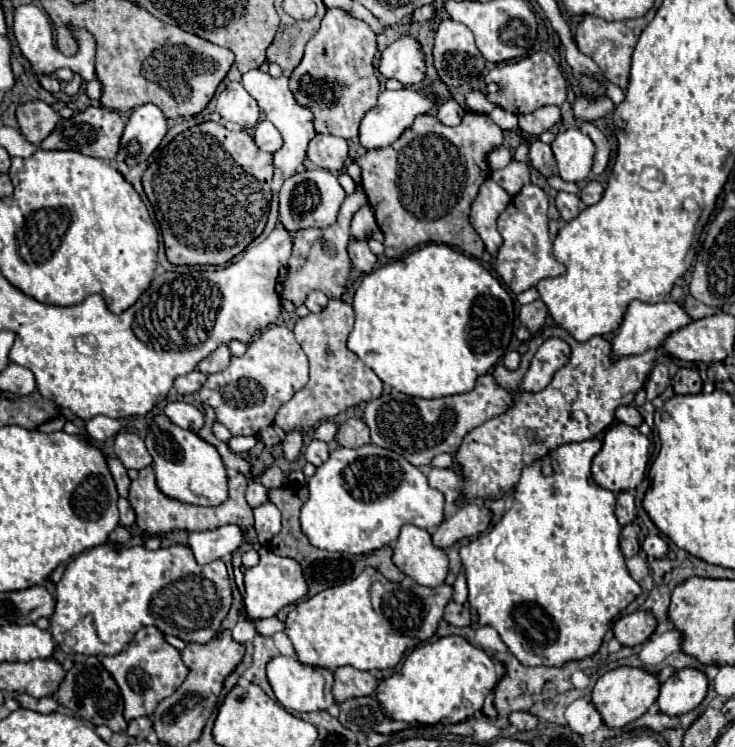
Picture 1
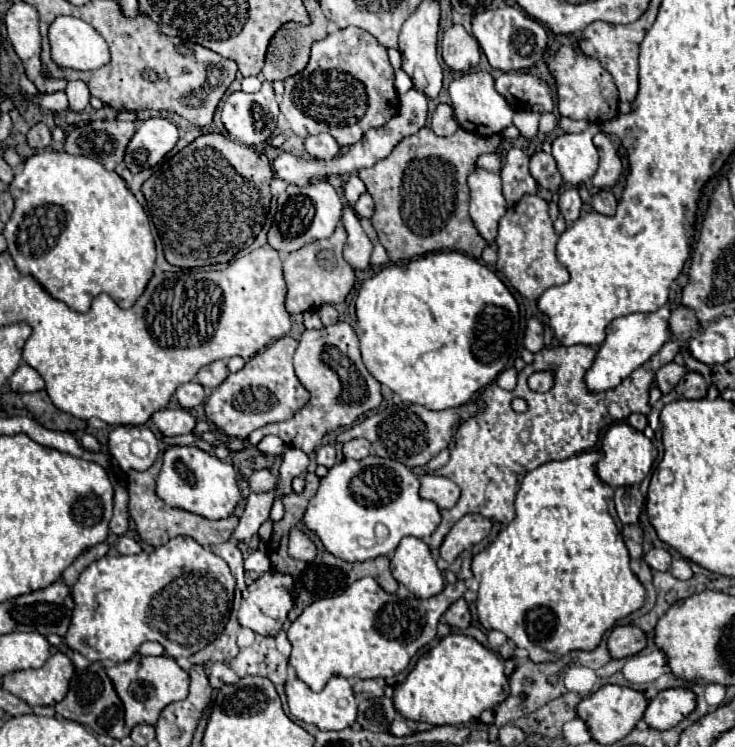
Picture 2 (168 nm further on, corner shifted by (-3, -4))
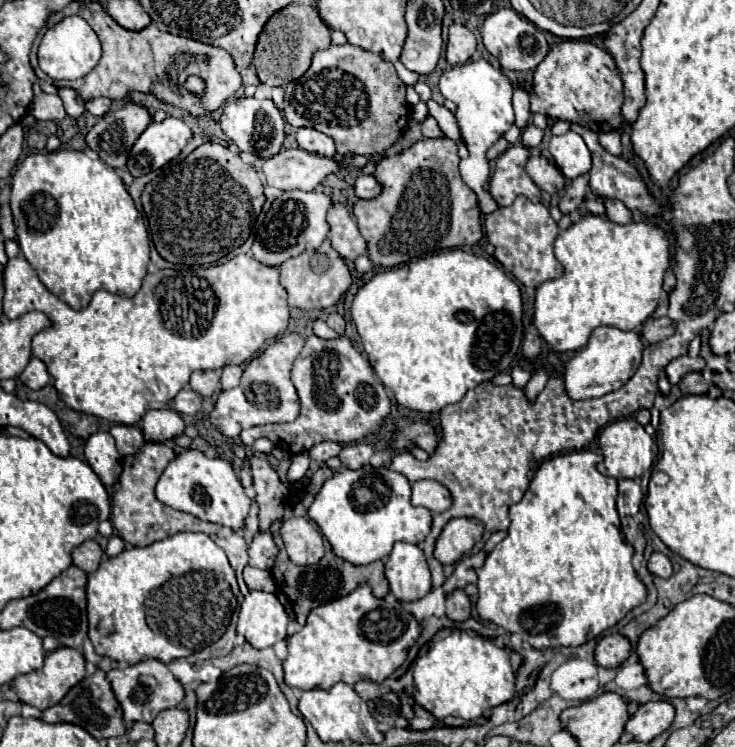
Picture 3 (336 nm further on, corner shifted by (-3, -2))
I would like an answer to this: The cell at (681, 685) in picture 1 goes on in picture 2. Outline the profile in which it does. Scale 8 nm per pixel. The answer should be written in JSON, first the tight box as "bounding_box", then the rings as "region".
{"bounding_box":[642,688,696,730],"region":[[[670,688],[658,692],[650,702],[642,716],[648,728],[654,730],[670,730],[678,722],[682,722],[696,706],[696,696],[684,688]]]}

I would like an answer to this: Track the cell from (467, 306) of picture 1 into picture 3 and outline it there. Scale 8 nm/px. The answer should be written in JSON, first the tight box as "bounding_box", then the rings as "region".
{"bounding_box":[350,248,522,414],"region":[[[458,248],[456,250],[444,250],[444,252],[438,252],[434,256],[418,258],[418,260],[406,262],[406,264],[400,264],[396,268],[388,268],[384,272],[378,272],[358,290],[358,294],[354,296],[350,312],[352,312],[352,320],[356,324],[356,330],[362,338],[364,352],[368,354],[368,362],[372,364],[374,372],[382,380],[382,384],[394,394],[398,404],[402,404],[410,410],[416,410],[416,412],[424,412],[424,414],[434,414],[448,404],[456,404],[458,400],[464,398],[464,394],[470,388],[478,386],[484,380],[492,380],[500,372],[506,372],[512,366],[512,362],[518,354],[520,342],[522,342],[522,298],[520,298],[520,288],[516,286],[516,282],[510,280],[502,272],[502,268],[498,268],[490,260],[476,256],[476,254],[468,254],[468,252],[458,250]]]}

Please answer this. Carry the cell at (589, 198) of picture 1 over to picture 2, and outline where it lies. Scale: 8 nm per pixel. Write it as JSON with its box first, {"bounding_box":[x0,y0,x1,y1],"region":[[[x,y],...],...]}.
{"bounding_box":[592,190,618,216],"region":[[[600,190],[598,194],[594,194],[594,202],[592,208],[604,216],[614,216],[616,214],[616,206],[618,200],[614,198],[614,194],[610,190]]]}

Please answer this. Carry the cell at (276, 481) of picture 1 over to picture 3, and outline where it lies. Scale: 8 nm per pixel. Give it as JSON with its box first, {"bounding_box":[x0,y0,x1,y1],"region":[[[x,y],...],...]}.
{"bounding_box":[250,458,288,532],"region":[[[254,458],[250,460],[252,476],[254,476],[254,490],[256,490],[256,504],[260,508],[260,532],[266,532],[274,520],[282,516],[284,502],[288,498],[288,486],[278,478],[276,470],[264,460]]]}

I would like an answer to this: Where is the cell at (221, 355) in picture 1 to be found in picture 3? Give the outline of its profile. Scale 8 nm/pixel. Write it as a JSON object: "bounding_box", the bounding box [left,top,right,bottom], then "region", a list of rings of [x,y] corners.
{"bounding_box":[190,370,220,396],"region":[[[198,370],[190,376],[190,386],[200,396],[212,396],[220,392],[220,372],[218,370]]]}

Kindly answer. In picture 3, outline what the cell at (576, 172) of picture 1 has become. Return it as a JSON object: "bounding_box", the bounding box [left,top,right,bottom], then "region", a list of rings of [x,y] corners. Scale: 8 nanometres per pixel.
{"bounding_box":[548,130,592,180],"region":[[[568,130],[562,136],[552,136],[548,150],[550,150],[558,170],[566,178],[572,180],[572,178],[578,178],[578,176],[590,172],[592,154],[580,134]]]}

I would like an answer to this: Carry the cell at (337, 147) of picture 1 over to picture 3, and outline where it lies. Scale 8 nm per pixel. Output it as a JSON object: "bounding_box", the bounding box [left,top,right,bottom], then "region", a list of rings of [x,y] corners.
{"bounding_box":[298,128,336,156],"region":[[[298,128],[298,146],[306,152],[314,152],[320,156],[334,156],[336,146],[334,140],[316,128]]]}

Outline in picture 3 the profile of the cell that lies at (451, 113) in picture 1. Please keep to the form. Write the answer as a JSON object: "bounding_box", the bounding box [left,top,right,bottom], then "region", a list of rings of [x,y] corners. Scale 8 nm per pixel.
{"bounding_box":[422,116,444,138],"region":[[[426,116],[426,120],[422,122],[422,134],[426,138],[442,138],[444,136],[444,132],[440,130],[440,126],[438,126],[434,116]]]}

